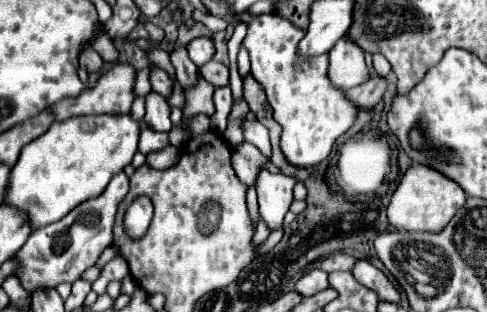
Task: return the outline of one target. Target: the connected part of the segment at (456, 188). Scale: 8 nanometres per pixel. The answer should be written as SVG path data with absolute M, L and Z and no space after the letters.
M413 164L401 178L395 194L391 196L387 218L389 224L397 230L441 232L455 216L455 212L465 204L465 200L467 196L465 192L461 192L459 184L453 184L453 180L445 180L445 176L441 176L441 172L433 172L433 168Z

